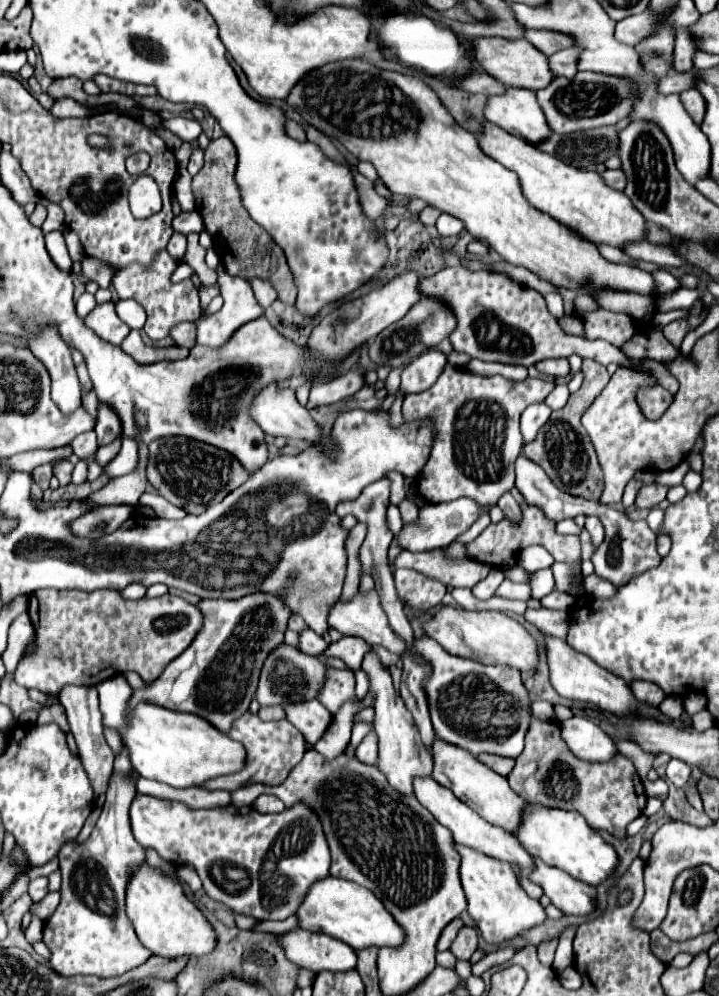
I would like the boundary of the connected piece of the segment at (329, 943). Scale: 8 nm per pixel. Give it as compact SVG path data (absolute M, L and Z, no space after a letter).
M292 929L278 935L286 959L298 967L318 971L350 971L356 967L356 953L346 943L306 929Z

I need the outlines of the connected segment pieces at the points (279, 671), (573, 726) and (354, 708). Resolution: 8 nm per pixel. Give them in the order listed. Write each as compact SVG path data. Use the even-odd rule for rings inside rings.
M280 645L278 649L274 649L274 653L270 653L262 669L258 691L256 691L258 703L260 705L284 705L286 701L314 699L318 687L322 685L322 675L326 673L326 669L328 667L316 657L304 655L290 645Z
M572 717L560 723L560 733L566 747L582 761L608 761L616 747L612 739L590 719Z
M346 701L334 715L332 723L324 731L324 735L318 739L314 749L322 753L328 761L338 757L346 745L350 743L350 731L354 725L354 717L362 711L362 705L358 701Z

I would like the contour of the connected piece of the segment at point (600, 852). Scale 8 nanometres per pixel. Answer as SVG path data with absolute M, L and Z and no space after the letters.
M534 803L526 805L526 813L522 813L516 839L532 857L540 857L548 865L556 865L558 869L588 885L602 883L618 865L618 855L612 845L608 845L594 829L590 829L578 811L552 809Z

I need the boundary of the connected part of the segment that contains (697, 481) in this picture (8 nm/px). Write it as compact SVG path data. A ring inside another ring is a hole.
M688 471L688 475L684 477L682 485L688 489L688 493L696 493L696 491L700 489L700 485L702 485L702 477L700 477L700 473L696 473L696 471Z

